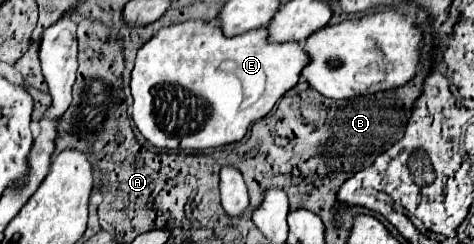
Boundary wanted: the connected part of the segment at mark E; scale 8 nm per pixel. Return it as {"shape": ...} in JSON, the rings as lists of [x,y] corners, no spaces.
{"shape":[[[188,20],[162,28],[138,50],[132,70],[132,120],[140,134],[160,150],[204,150],[242,140],[248,126],[264,118],[274,104],[296,86],[300,72],[308,62],[308,56],[298,42],[276,44],[268,42],[266,36],[268,32],[258,28],[226,38],[218,26],[200,20]]]}

